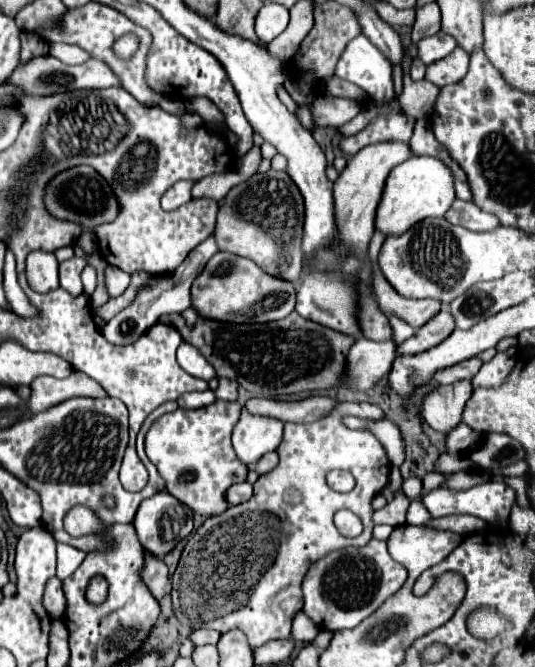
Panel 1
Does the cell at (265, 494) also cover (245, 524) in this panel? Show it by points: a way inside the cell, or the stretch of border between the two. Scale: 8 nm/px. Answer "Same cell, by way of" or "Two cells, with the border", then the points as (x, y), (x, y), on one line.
Same cell, by way of (257, 512)

